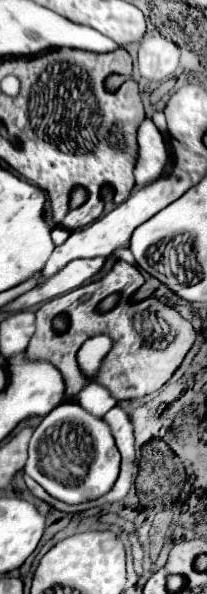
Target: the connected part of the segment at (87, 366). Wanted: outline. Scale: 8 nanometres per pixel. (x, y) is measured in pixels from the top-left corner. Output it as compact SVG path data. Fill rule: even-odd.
M98 335L98 337L88 339L88 341L82 345L82 349L78 351L80 369L82 369L88 377L94 377L94 373L98 371L102 359L108 355L110 349L112 349L112 341L110 341L110 337L106 337L106 335Z

